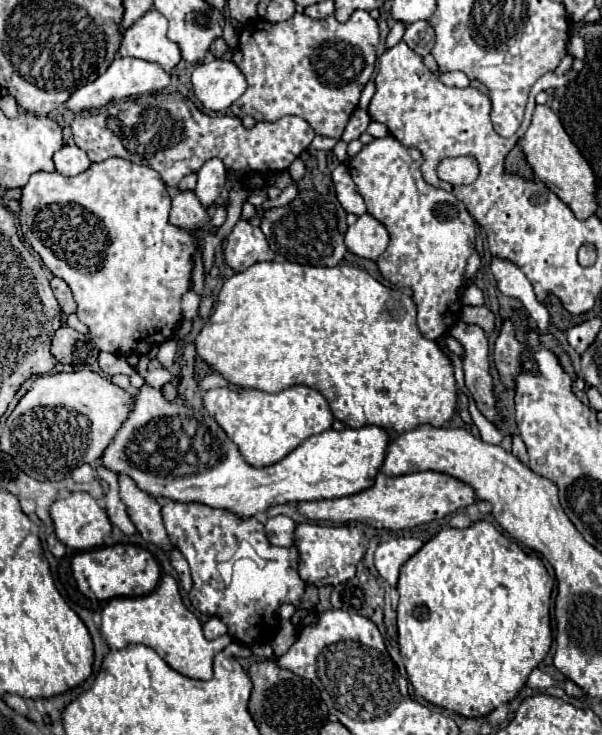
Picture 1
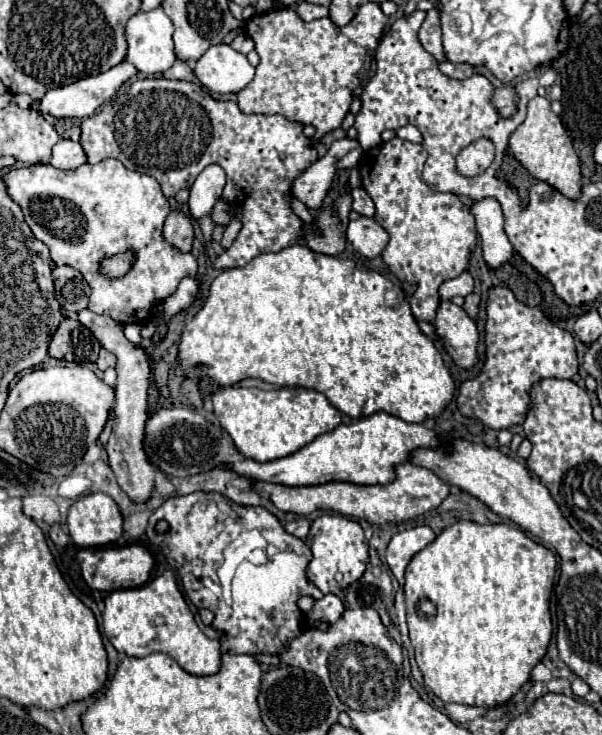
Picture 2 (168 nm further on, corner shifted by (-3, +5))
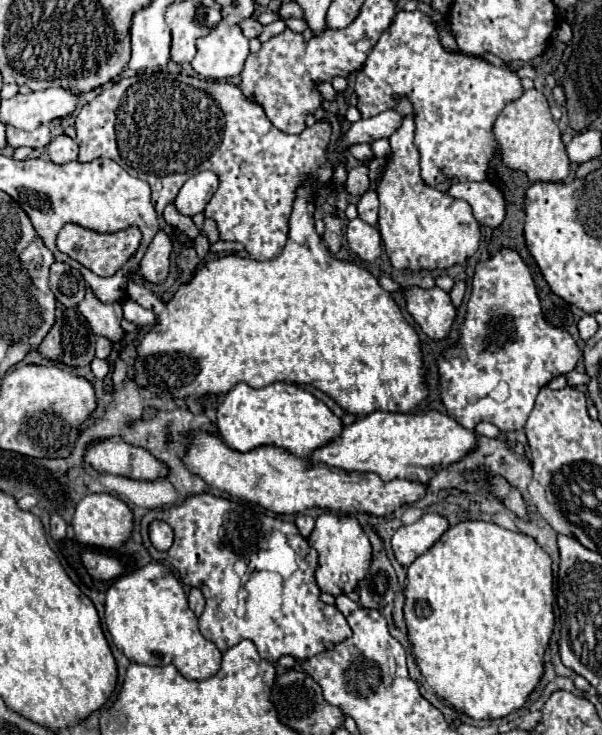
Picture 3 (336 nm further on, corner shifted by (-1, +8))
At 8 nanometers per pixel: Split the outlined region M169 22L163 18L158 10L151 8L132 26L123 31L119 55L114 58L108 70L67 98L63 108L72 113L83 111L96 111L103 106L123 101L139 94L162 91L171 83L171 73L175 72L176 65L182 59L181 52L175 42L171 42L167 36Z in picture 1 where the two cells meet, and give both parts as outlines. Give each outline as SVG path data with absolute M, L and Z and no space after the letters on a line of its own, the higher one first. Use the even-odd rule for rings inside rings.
M151 8L123 31L119 56L139 58L159 64L166 73L175 72L182 56L178 45L168 39L168 26L166 18Z
M117 55L110 64L108 70L96 78L94 82L89 82L78 90L74 91L70 98L67 98L63 108L72 113L81 113L83 111L96 111L103 106L123 101L139 94L154 93L162 91L171 83L171 73L166 73L165 69L159 64L139 60L139 58L123 57Z

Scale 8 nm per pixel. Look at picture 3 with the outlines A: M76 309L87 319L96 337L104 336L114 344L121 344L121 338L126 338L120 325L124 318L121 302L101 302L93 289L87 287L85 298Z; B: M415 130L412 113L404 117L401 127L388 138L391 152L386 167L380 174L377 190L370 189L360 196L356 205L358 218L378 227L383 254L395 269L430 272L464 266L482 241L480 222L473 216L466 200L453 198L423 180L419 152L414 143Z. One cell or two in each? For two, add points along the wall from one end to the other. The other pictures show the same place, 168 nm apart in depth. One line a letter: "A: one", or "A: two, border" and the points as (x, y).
A: one
B: two, border (376, 191), (379, 203), (377, 210), (378, 226)

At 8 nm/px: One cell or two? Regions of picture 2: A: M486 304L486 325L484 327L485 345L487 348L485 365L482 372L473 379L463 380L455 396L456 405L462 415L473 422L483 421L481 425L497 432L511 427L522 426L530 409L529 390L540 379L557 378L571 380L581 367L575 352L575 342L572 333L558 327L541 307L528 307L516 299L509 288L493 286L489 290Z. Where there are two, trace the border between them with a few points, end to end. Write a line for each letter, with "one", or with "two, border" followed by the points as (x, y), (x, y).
A: one

